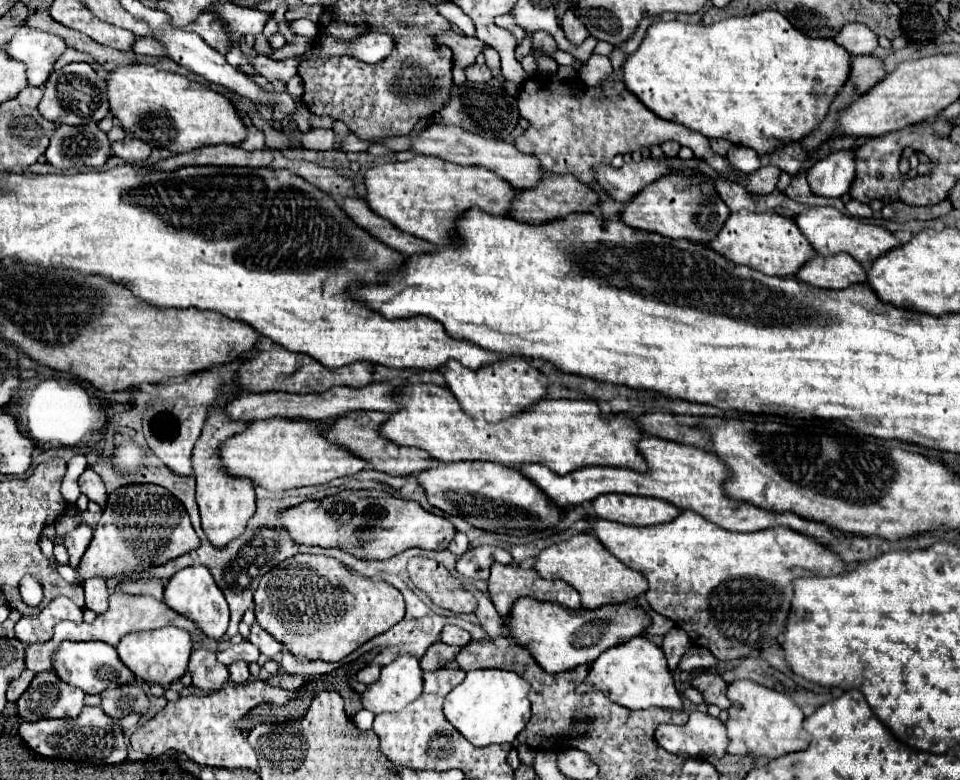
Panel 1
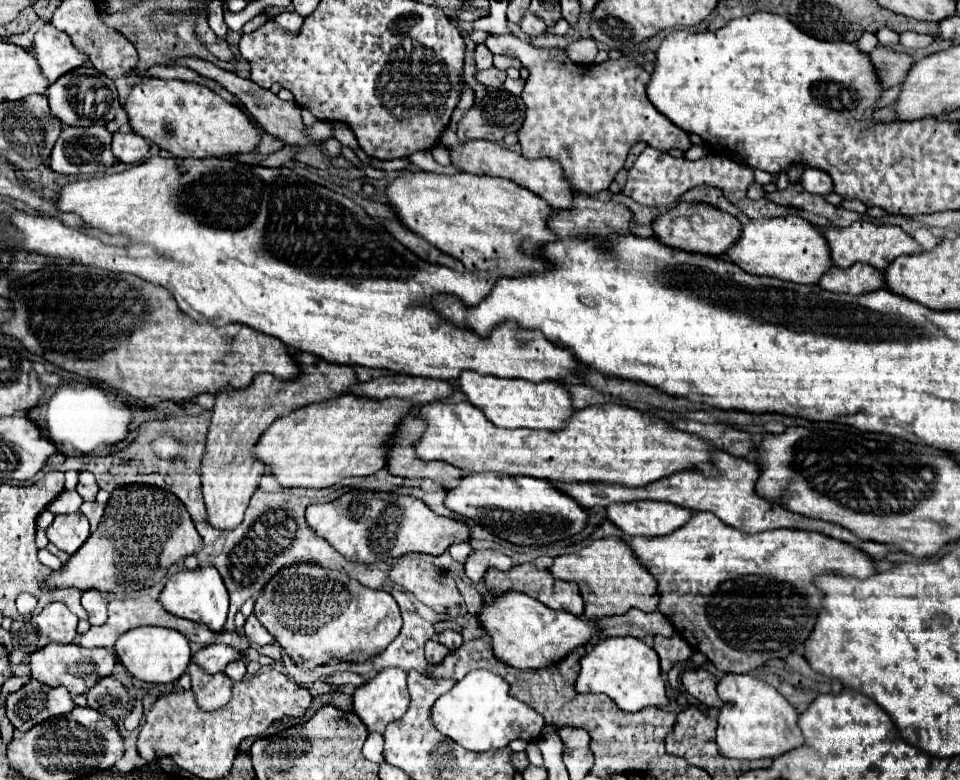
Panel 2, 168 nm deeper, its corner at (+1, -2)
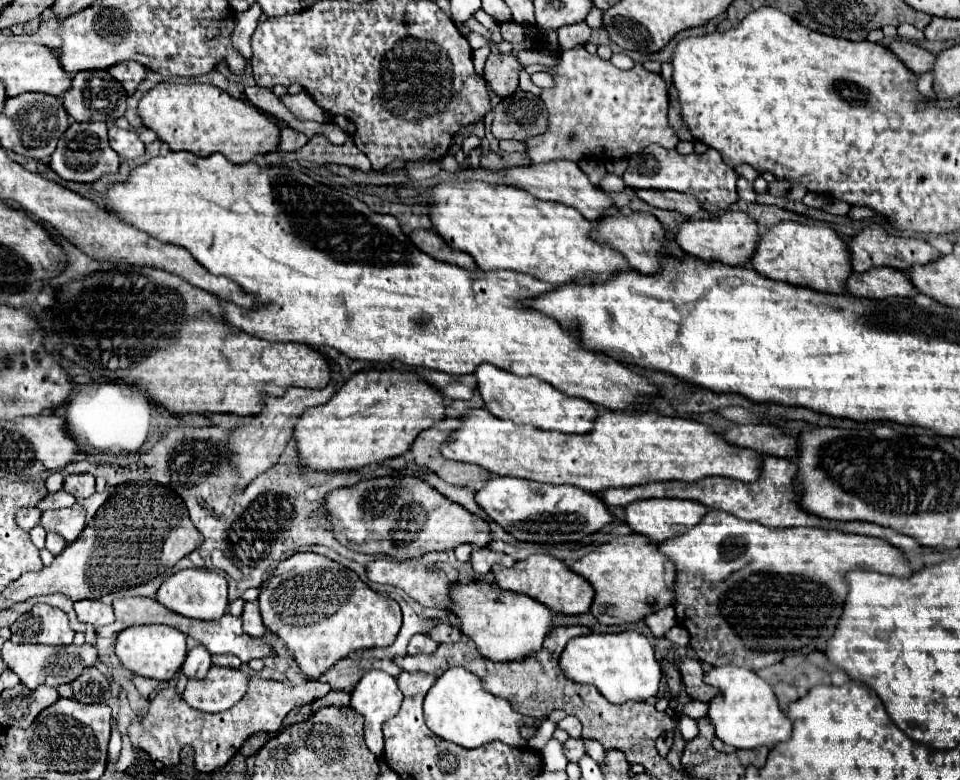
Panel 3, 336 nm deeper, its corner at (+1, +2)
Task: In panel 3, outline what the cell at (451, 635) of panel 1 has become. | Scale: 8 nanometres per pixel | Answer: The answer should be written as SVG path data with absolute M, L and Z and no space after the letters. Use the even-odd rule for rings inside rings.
M439 623L431 629L429 633L437 643L457 643L461 639L461 631L457 627L453 627L451 623Z

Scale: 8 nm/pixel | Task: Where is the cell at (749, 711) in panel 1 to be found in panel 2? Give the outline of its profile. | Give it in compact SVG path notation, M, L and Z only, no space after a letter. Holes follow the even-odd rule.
M727 673L717 683L717 693L723 701L719 709L717 745L725 757L733 759L775 759L785 751L801 747L803 733L797 727L799 713L793 705L771 685L751 675Z

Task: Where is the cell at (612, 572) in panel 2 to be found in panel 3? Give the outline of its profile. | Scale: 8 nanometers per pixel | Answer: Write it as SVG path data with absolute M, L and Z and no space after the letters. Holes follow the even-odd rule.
M637 533L619 535L613 541L599 545L595 551L575 561L571 569L595 587L591 613L603 625L637 623L645 615L673 603L673 563L657 551L655 543Z

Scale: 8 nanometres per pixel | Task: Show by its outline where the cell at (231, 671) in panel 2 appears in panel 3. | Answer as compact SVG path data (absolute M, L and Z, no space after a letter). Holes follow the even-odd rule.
M213 655L213 665L231 667L231 669L241 669L241 661L239 661L235 655Z

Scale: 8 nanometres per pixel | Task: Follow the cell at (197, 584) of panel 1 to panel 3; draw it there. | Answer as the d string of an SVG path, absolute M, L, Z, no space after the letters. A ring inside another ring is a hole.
M183 569L173 573L165 579L165 583L159 587L155 599L169 607L171 611L177 611L179 615L191 617L191 619L221 619L221 615L227 613L227 579L219 575L217 571L209 569Z

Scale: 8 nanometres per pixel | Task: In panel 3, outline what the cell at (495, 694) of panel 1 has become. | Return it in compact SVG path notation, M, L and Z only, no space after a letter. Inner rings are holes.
M451 667L437 679L437 683L425 697L423 713L427 727L437 737L457 743L465 749L475 749L491 741L503 741L505 745L511 747L525 747L527 741L521 737L521 727L523 725L539 727L547 719L547 717L535 719L513 711L513 705L507 699L485 691L483 681L477 675L471 675L471 671L465 671L463 667Z

